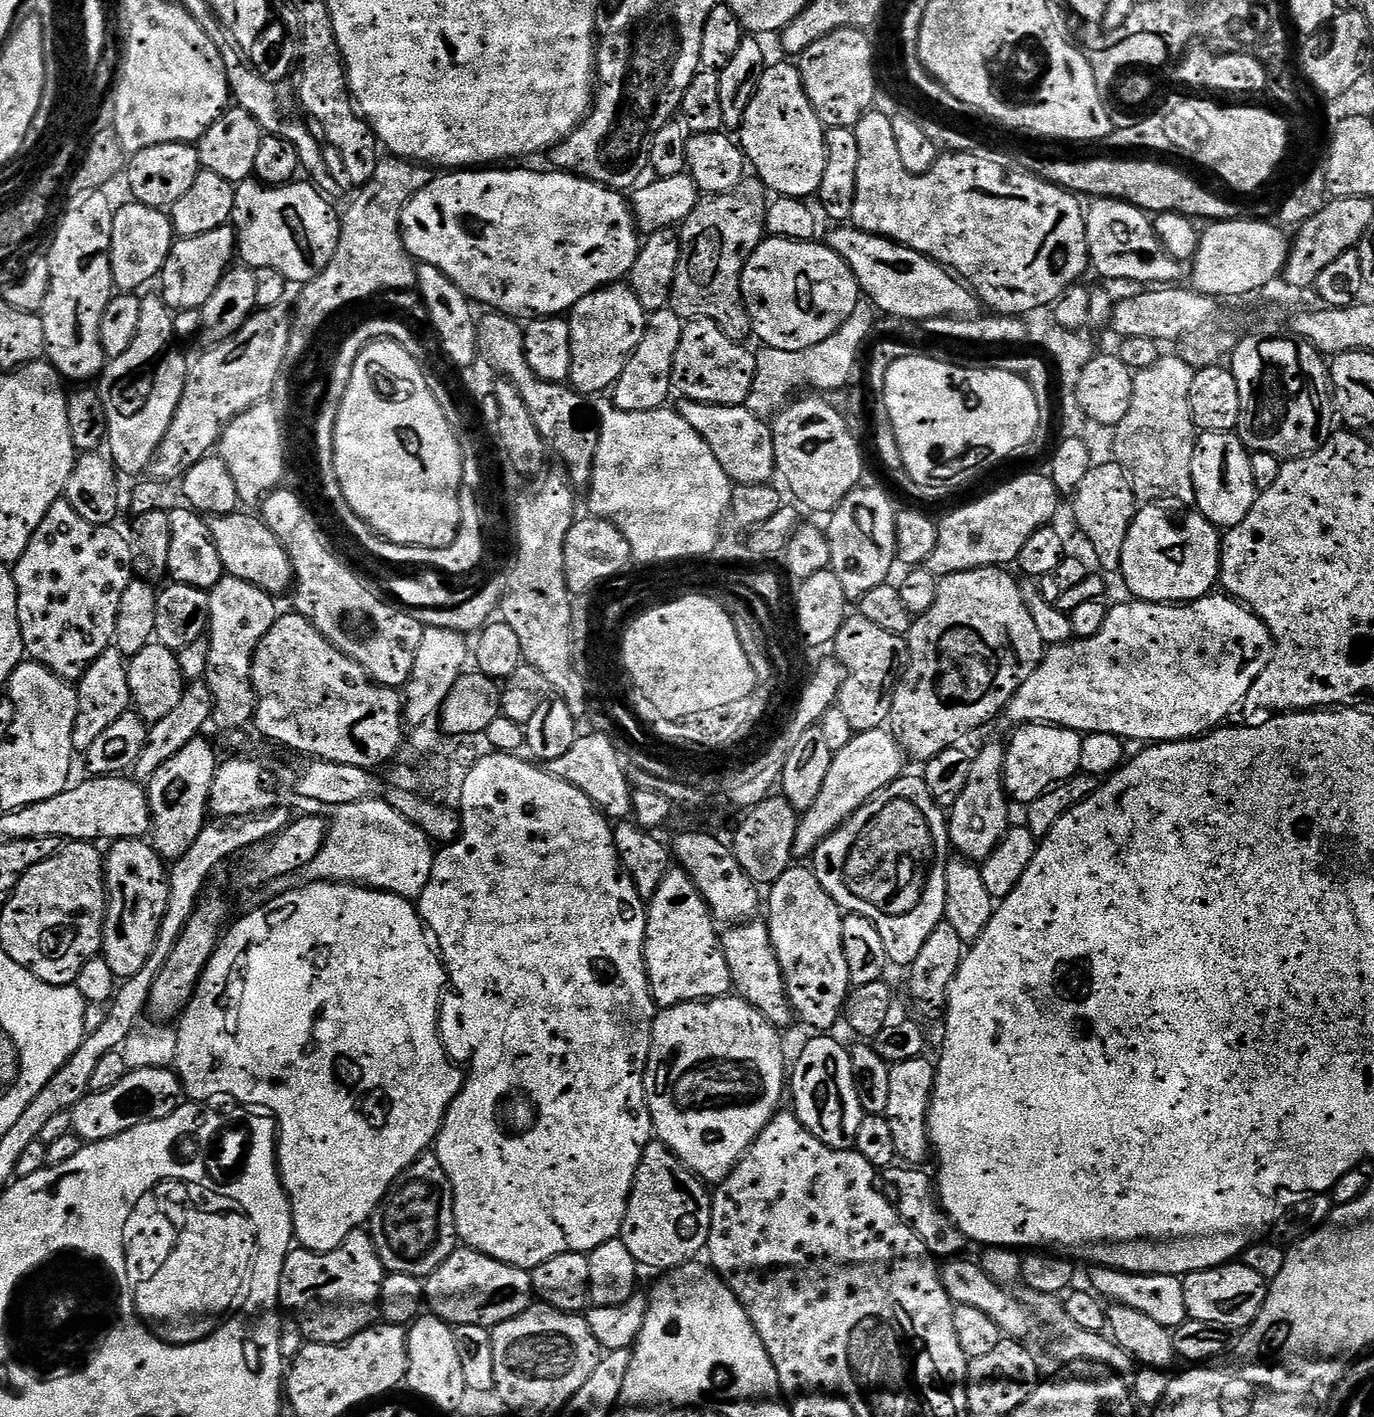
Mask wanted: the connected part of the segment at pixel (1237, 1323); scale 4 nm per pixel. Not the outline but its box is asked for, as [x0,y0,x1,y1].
[1183,1262,1269,1330]

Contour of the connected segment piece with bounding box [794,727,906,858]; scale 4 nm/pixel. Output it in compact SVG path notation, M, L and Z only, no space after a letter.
M887 727L855 733L842 750L834 753L826 782L822 782L822 794L818 794L818 798L814 798L814 806L800 816L798 834L794 838L795 855L811 857L817 846L831 832L841 828L875 792L881 792L887 784L900 779L905 771L904 763L904 751Z

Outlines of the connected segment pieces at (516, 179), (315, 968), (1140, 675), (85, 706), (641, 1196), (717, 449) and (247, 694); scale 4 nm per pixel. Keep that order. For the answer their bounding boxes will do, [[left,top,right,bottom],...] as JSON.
[[400,166,642,318],[174,880,466,1252],[1006,594,1276,742],[73,646,132,754],[618,1142,713,1270],[678,399,777,485],[204,574,278,728]]

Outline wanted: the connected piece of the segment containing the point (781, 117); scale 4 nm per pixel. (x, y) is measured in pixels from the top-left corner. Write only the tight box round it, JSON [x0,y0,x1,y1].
[738,63,826,200]

